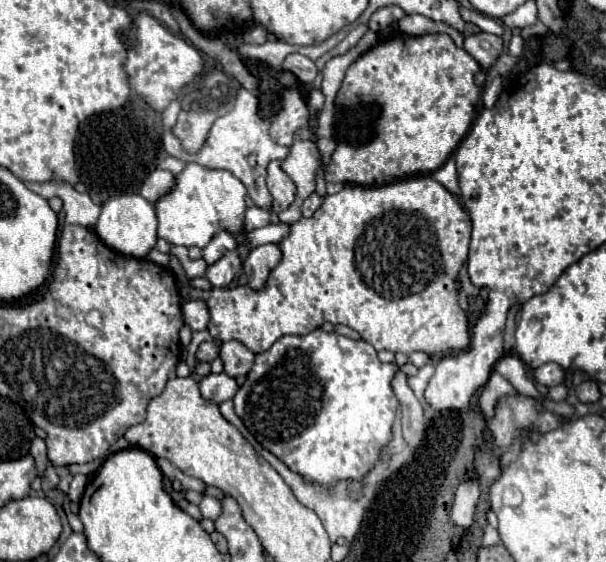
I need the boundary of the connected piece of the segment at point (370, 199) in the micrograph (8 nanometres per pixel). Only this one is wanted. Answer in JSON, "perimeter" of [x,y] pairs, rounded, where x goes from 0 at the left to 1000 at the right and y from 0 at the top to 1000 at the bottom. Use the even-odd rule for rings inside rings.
{"perimeter":[[[678,313],[678,317],[655,317],[642,327],[629,331],[586,331],[576,327],[566,338],[559,338],[550,349],[536,349],[533,363],[520,374],[513,388],[497,388],[480,399],[480,413],[474,423],[460,431],[460,441],[467,448],[467,463],[460,473],[444,488],[444,498],[431,516],[414,516],[411,509],[384,509],[384,512],[348,512],[348,516],[325,516],[325,512],[299,512],[299,530],[302,534],[335,534],[345,552],[345,577],[342,587],[355,605],[378,609],[394,605],[401,609],[417,630],[431,630],[434,623],[444,623],[454,605],[464,598],[503,598],[517,584],[530,584],[533,573],[546,577],[569,577],[583,587],[589,587],[602,609],[609,609],[619,623],[642,623],[642,626],[665,626],[678,630],[685,623],[705,626],[705,630],[721,630],[734,623],[767,623],[774,616],[774,577],[771,577],[771,559],[754,544],[754,484],[771,466],[771,448],[774,448],[774,427],[777,427],[777,391],[771,374],[761,370],[757,356],[731,338],[724,324],[718,324],[708,313]]]}

